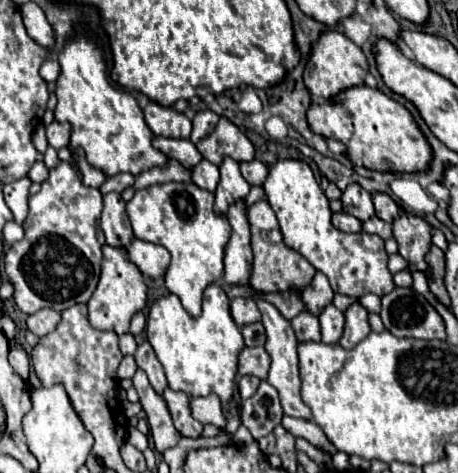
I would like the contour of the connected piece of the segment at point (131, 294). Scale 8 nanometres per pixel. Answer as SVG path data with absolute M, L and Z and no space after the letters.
M102 246L104 260L102 260L102 272L100 272L100 282L88 302L88 314L90 314L90 324L98 330L112 330L116 334L126 334L130 318L146 308L148 300L148 286L144 274L138 270L134 262L128 260L128 252L124 246Z

